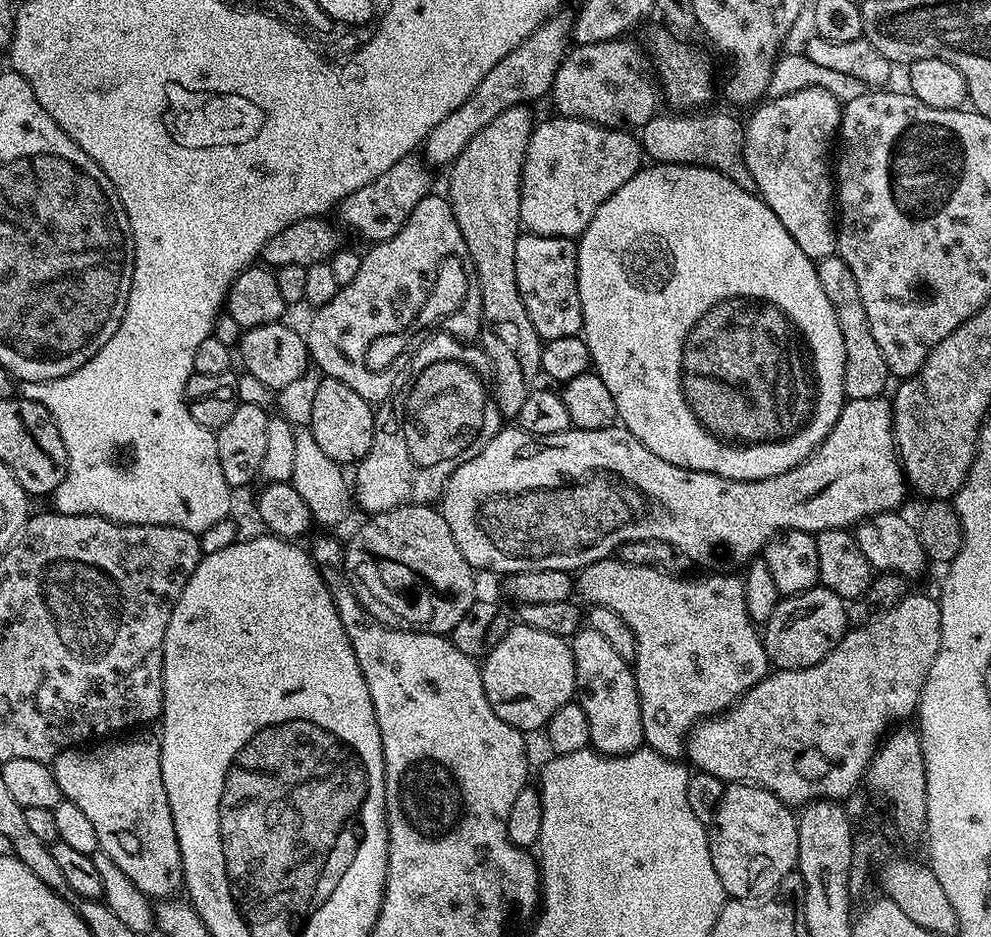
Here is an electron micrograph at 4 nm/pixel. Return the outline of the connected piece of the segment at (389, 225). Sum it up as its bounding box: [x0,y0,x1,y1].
[337,154,432,243]

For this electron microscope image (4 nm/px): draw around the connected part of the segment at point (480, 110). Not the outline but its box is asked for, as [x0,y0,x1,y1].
[422,15,573,166]

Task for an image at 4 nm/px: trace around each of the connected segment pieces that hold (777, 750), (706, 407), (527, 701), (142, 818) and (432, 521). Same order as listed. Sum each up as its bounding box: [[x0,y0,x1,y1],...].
[[686,594,942,806],[578,163,846,480],[480,623,576,734],[50,736,184,898],[342,504,478,634]]

